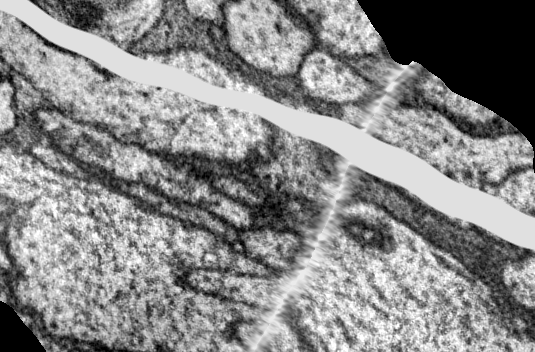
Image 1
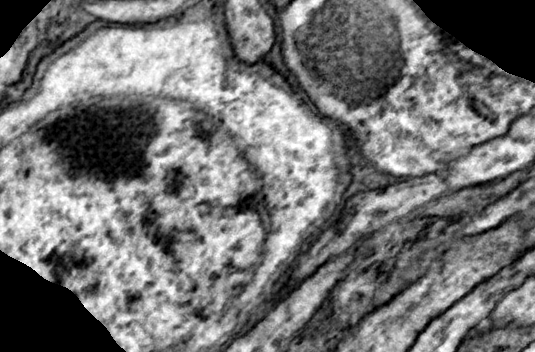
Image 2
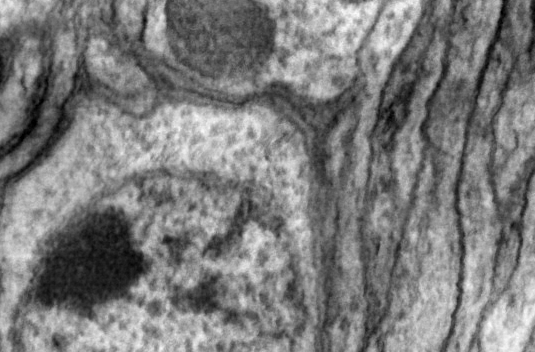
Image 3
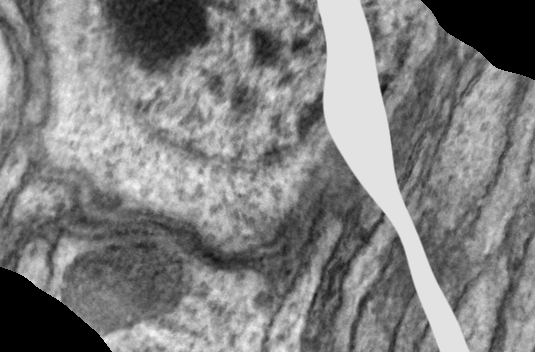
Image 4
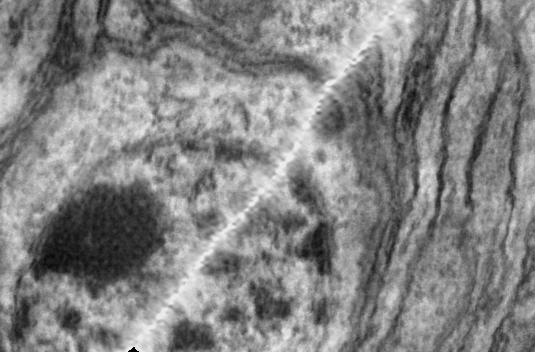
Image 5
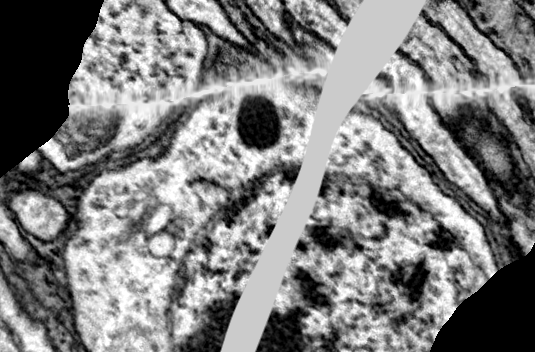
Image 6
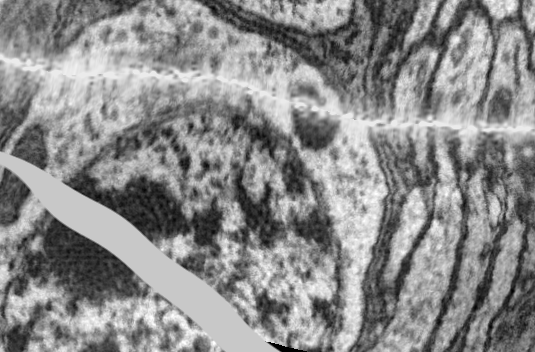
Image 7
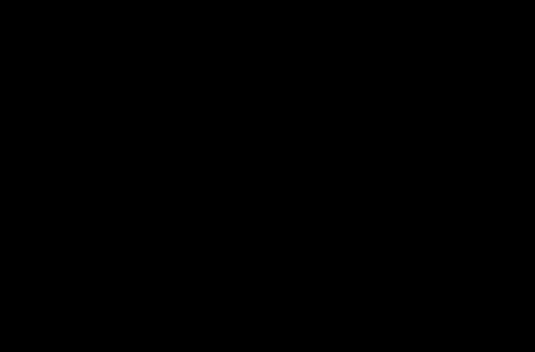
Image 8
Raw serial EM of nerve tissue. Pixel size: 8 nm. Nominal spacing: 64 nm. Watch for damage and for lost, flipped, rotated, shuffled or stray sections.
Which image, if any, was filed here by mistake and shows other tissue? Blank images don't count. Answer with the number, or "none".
1

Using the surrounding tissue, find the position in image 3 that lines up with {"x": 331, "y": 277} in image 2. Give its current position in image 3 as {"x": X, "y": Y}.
{"x": 352, "y": 220}

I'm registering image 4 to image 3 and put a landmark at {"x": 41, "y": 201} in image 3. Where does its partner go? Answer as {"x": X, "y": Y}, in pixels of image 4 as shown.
{"x": 79, "y": 36}

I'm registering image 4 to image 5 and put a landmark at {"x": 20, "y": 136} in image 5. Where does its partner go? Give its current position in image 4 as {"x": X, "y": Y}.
{"x": 24, "y": 49}

